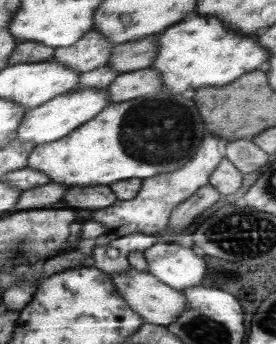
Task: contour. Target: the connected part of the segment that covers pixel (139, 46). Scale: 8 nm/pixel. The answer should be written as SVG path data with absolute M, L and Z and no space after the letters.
M150 35L144 39L117 44L107 66L121 74L151 67L156 57L158 57L158 35Z

